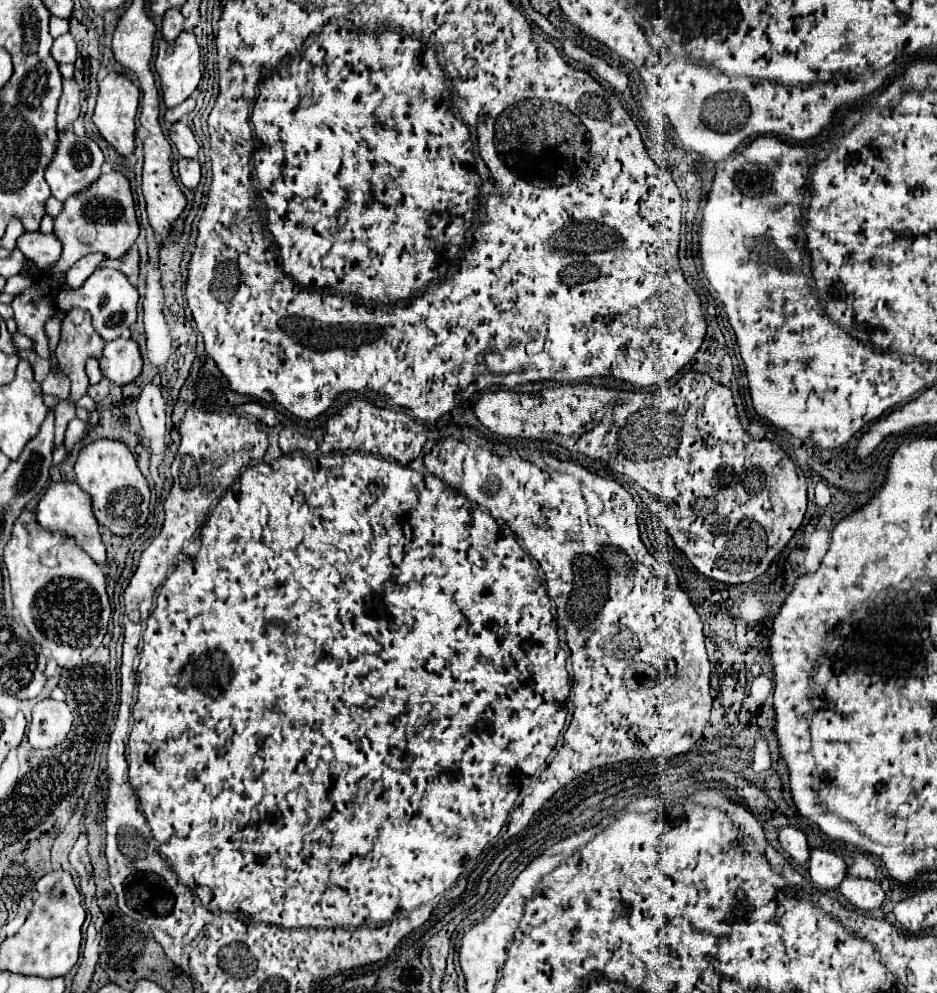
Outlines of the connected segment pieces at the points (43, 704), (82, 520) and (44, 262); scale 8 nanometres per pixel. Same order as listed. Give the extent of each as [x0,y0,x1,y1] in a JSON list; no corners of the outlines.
[[28,699,74,749],[36,483,106,565],[16,231,60,271]]

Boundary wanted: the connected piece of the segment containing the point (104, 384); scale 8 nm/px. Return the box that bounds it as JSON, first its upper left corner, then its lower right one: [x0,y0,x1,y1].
[88,379,110,403]

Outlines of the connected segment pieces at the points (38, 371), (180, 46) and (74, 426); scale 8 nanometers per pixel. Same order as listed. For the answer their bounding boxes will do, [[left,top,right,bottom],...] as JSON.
[[18,351,50,383],[154,31,200,107],[64,419,88,453]]

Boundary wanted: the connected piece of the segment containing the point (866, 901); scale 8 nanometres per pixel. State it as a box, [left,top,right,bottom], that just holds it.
[840,877,884,911]

